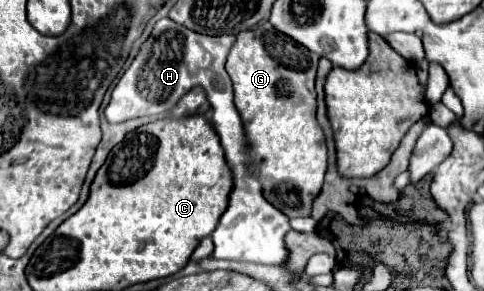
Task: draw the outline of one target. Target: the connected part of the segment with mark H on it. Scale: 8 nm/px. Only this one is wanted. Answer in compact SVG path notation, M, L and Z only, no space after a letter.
M169 17L159 19L151 31L151 37L141 45L141 51L131 63L131 67L119 79L111 95L111 103L105 109L105 117L109 123L123 123L135 117L161 115L171 111L181 99L181 95L189 93L193 87L205 89L207 99L211 103L211 123L217 135L221 137L225 159L233 173L233 189L229 195L227 211L221 215L219 225L211 235L215 243L213 257L263 265L283 265L287 259L283 237L291 227L289 219L271 203L267 203L261 193L261 183L257 179L249 141L245 137L239 113L233 105L233 87L225 71L225 59L233 41L233 35L209 37L191 31L171 21Z

